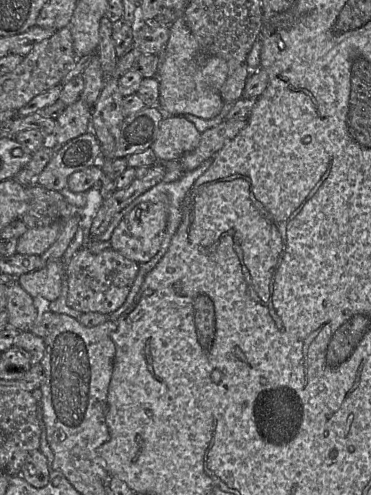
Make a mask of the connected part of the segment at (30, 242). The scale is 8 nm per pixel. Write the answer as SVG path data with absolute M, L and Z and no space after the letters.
M56 221L50 225L28 228L19 237L16 252L22 255L42 255L57 239L64 221Z

